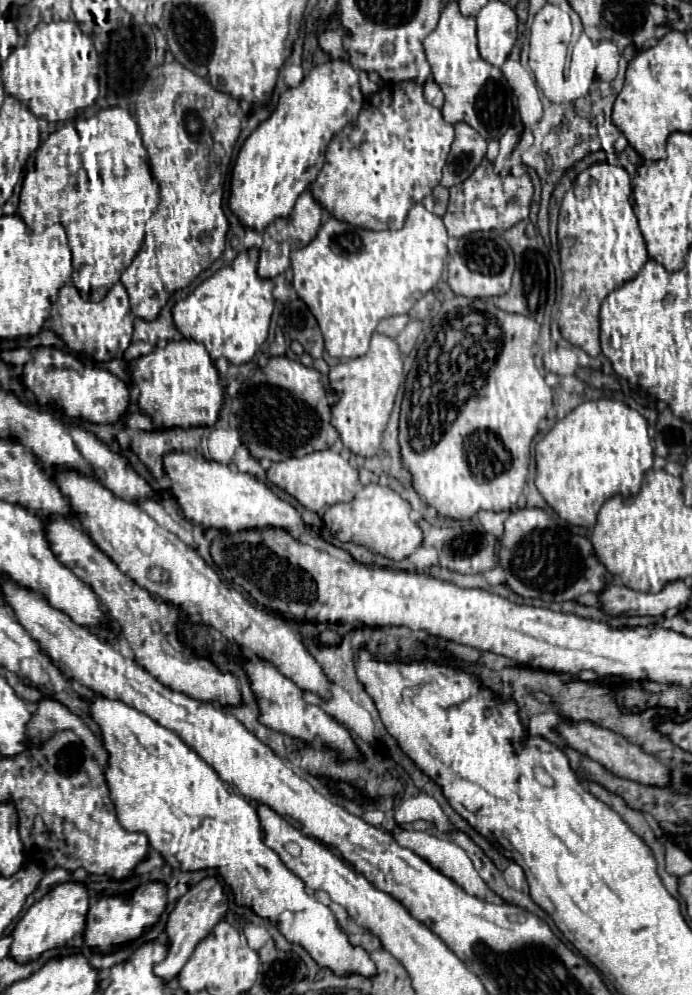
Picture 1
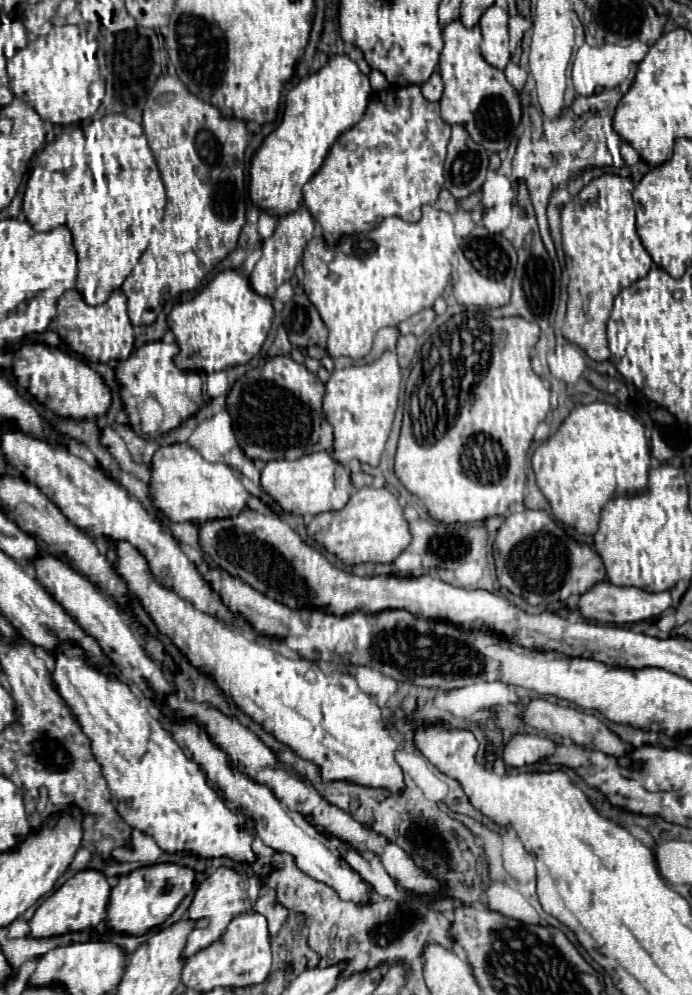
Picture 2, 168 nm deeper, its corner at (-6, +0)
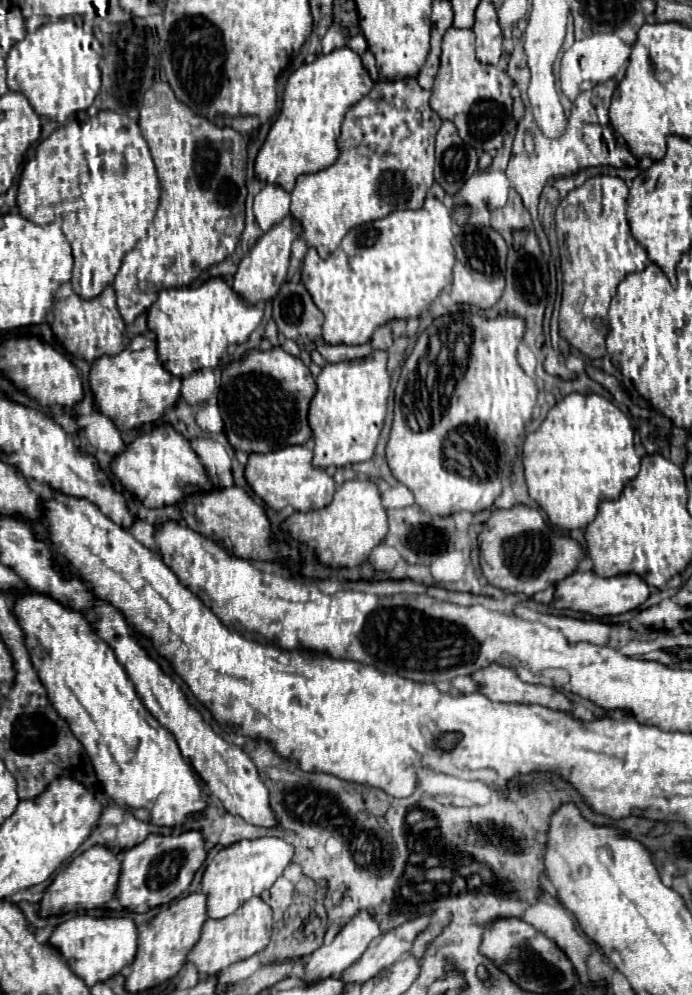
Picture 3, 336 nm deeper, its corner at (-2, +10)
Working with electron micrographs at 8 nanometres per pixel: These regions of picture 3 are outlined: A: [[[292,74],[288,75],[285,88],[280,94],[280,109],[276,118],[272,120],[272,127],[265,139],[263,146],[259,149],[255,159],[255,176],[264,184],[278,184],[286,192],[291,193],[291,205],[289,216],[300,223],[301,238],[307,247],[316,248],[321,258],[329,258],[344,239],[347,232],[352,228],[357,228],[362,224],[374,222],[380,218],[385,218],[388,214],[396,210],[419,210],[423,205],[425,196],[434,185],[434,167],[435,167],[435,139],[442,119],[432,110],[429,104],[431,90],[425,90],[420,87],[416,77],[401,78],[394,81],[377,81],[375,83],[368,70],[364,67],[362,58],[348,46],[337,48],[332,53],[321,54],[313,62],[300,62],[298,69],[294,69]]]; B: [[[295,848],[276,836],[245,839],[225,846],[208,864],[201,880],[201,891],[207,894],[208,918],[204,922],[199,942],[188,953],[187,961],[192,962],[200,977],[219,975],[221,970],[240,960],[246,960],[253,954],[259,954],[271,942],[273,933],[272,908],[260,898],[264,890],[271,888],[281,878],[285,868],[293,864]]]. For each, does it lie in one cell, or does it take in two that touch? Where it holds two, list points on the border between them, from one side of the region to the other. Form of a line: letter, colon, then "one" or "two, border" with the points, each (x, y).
A: two, border (375, 83), (345, 113), (340, 125), (337, 158), (323, 169), (302, 174), (291, 192)
B: two, border (259, 896), (254, 895), (250, 897), (232, 913), (222, 917), (208, 917)

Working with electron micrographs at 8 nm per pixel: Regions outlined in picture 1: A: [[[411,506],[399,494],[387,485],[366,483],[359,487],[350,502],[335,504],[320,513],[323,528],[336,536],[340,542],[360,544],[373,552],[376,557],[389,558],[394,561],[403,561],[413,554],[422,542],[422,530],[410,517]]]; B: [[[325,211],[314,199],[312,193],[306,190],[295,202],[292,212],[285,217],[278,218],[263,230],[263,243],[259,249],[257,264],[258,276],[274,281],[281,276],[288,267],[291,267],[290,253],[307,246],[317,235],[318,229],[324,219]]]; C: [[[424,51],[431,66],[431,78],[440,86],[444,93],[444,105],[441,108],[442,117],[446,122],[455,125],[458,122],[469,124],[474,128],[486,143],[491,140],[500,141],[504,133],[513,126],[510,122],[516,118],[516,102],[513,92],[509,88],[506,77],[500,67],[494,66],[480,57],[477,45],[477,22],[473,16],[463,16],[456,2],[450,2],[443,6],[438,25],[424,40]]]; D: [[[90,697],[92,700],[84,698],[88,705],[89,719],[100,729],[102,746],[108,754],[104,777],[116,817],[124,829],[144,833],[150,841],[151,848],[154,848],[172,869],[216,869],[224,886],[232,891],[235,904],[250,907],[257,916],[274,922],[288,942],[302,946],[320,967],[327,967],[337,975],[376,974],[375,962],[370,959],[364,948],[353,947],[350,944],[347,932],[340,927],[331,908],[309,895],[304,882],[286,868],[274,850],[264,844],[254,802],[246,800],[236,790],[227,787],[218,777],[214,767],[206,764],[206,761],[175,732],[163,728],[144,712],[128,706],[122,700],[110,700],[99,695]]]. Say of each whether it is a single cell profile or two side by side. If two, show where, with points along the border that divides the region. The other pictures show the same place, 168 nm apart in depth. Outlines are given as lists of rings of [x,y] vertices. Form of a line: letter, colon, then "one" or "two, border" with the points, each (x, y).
A: one
B: one
C: one
D: one

